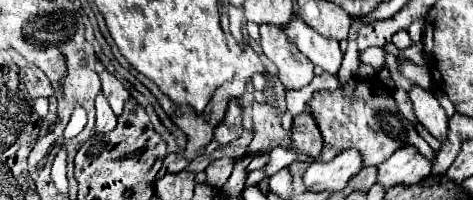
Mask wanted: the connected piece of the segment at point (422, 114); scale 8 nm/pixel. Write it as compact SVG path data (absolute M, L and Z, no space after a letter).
M418 85L412 87L410 99L414 103L414 111L416 111L416 117L420 119L420 123L428 129L428 133L432 137L436 137L438 141L444 143L448 139L448 115L442 109L442 105L438 103L438 99L430 91L426 91Z

